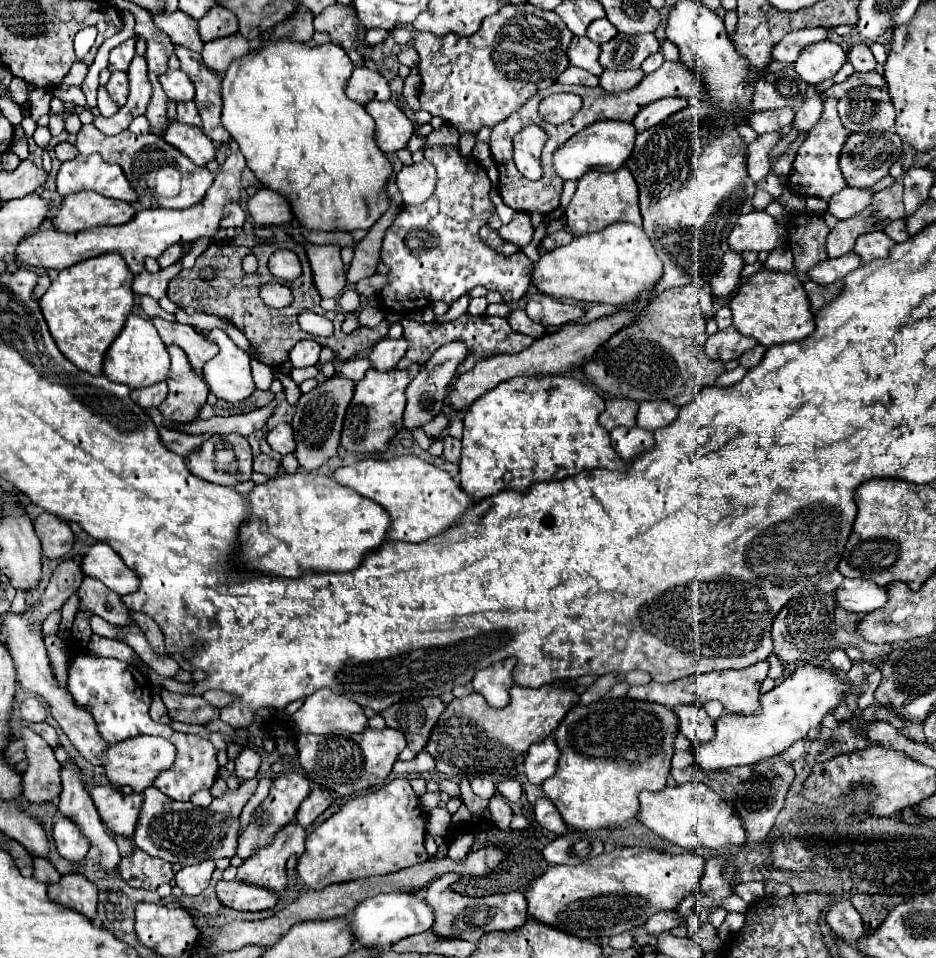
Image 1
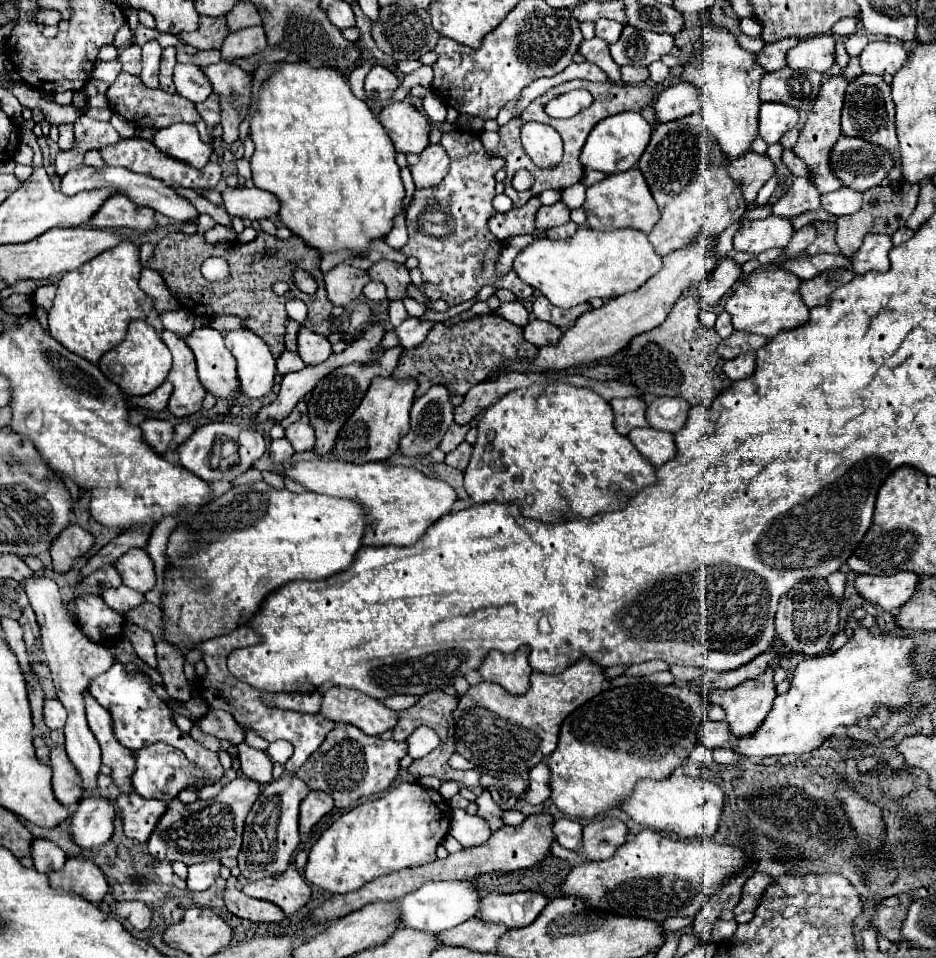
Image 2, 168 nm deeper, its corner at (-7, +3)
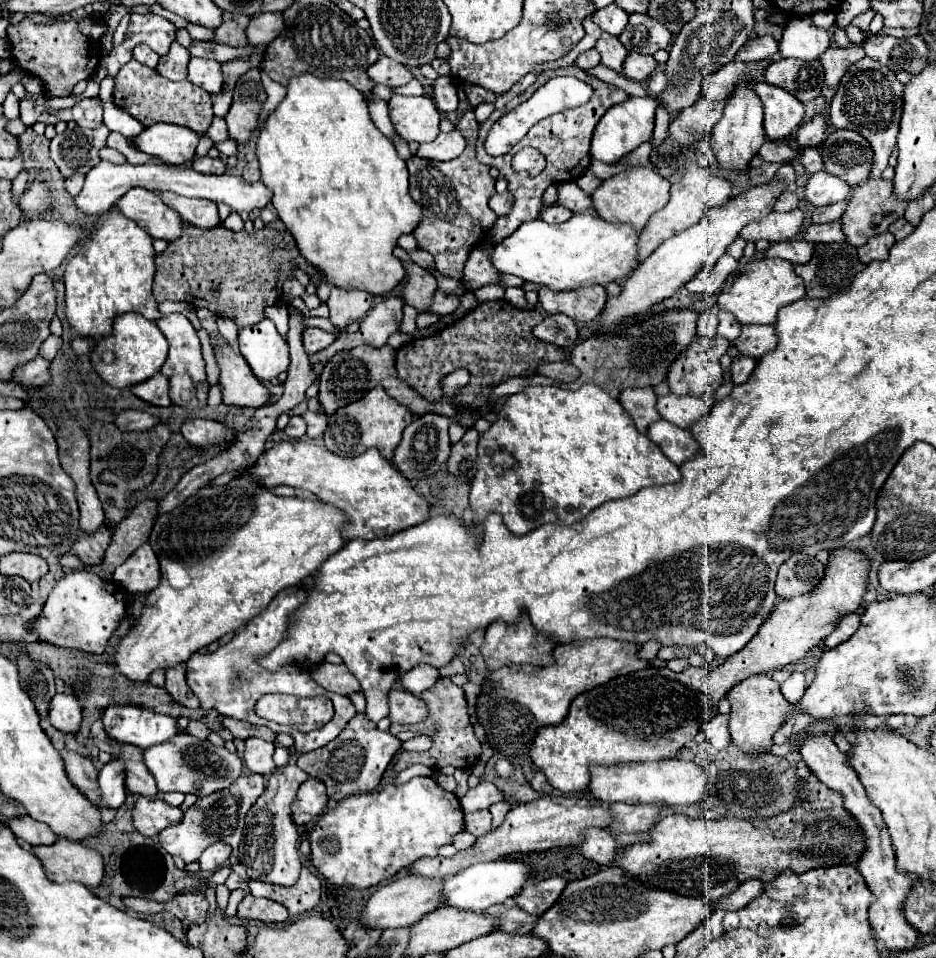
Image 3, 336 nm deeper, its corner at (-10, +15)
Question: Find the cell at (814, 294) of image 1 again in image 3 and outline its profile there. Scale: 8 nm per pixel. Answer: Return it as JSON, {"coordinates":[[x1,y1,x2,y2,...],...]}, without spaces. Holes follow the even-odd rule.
{"coordinates":[[844,243,816,245,812,259,806,265,794,265,796,275,802,277,806,297,824,299,848,289,852,279,862,271,856,247]]}

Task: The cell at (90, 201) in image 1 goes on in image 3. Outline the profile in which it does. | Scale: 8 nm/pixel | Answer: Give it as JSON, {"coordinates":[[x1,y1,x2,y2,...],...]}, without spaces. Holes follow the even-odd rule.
{"coordinates":[[130,189,116,203,116,207,156,239,164,239,170,243,182,235,184,221,180,219,180,215,148,189]]}

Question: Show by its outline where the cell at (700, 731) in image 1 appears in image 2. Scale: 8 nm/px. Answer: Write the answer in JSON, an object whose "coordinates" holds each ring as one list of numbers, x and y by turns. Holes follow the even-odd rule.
{"coordinates":[[703,721,699,727,699,743,705,745,707,749,715,749,715,747,725,747,731,739,729,735,729,725,725,721]]}

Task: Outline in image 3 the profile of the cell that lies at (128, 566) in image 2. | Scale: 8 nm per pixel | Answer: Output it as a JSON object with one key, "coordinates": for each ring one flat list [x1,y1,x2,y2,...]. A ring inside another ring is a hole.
{"coordinates":[[148,543,136,549,136,553,132,553,132,557,128,557,112,577,130,593,150,593,162,579,158,559]]}

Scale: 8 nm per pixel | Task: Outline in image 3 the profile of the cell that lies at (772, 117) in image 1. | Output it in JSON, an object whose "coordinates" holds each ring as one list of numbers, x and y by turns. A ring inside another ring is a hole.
{"coordinates":[[764,79,754,81,752,91,762,101,766,137,770,141,790,137,804,119,804,105,786,89,770,85]]}

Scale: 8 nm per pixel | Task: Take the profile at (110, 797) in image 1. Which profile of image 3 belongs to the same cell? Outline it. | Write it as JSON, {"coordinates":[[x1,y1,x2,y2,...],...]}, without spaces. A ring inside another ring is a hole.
{"coordinates":[[138,797,132,815,134,815,134,825,138,833,142,833,144,837,154,837,162,829,180,823,184,813,178,807,170,807,162,799]]}

